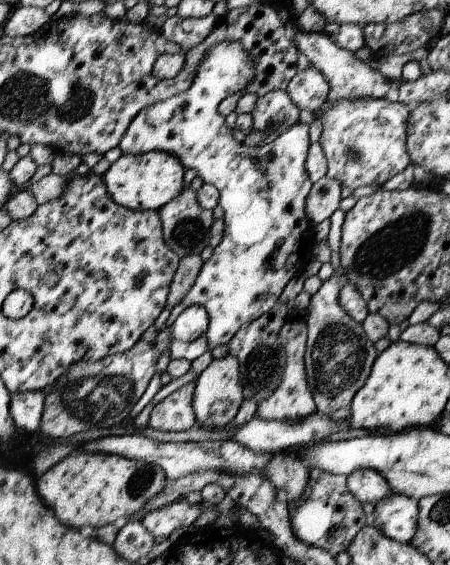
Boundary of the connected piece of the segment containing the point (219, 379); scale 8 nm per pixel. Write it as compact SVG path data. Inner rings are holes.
M231 355L219 360L214 359L199 374L191 406L195 412L196 422L199 422L201 427L207 426L207 428L211 428L211 426L219 426L219 428L223 428L223 426L227 427L227 424L234 421L244 400L243 386L241 386L239 374L239 362L237 362L237 358L233 358Z

